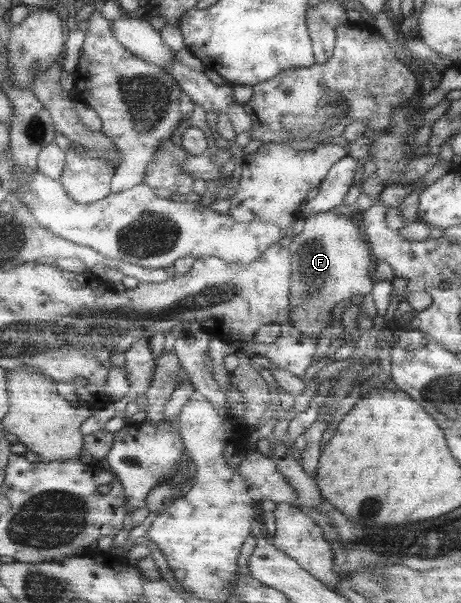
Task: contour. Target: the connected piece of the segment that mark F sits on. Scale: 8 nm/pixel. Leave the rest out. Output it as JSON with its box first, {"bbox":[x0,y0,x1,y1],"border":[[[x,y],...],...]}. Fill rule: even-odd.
{"bbox":[289,210,376,339],"border":[[[331,210],[329,212],[314,214],[313,216],[307,218],[301,233],[298,235],[296,234],[293,237],[292,243],[290,244],[291,292],[289,293],[289,300],[291,309],[291,321],[293,321],[292,325],[294,326],[297,335],[319,339],[320,336],[322,336],[321,332],[323,332],[323,330],[327,330],[333,324],[333,308],[335,308],[339,302],[346,302],[354,296],[367,296],[372,293],[374,280],[371,278],[371,272],[376,269],[375,262],[372,254],[370,253],[369,245],[364,238],[364,234],[358,225],[359,222],[357,220],[354,220],[353,218],[347,217],[345,215],[341,215],[335,210]]]}

